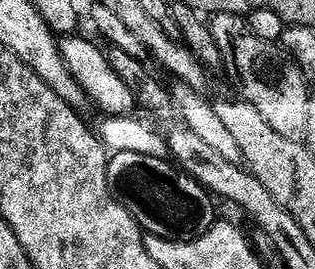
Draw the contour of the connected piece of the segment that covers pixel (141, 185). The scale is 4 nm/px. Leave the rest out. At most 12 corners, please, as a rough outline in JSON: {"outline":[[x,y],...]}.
{"outline":[[114,152],[111,194],[147,235],[185,243],[216,200],[170,158]]}

